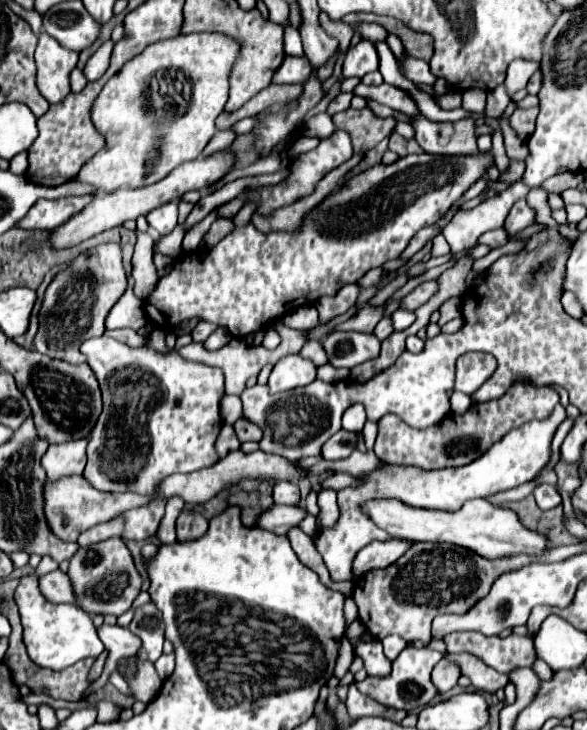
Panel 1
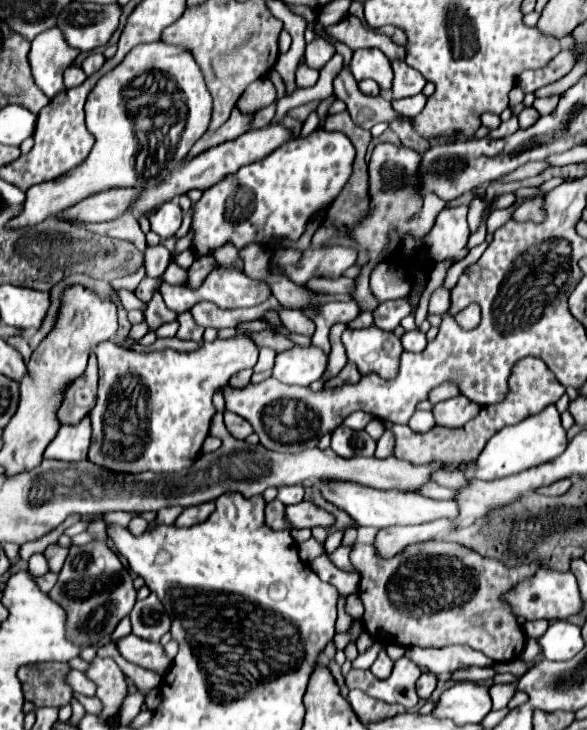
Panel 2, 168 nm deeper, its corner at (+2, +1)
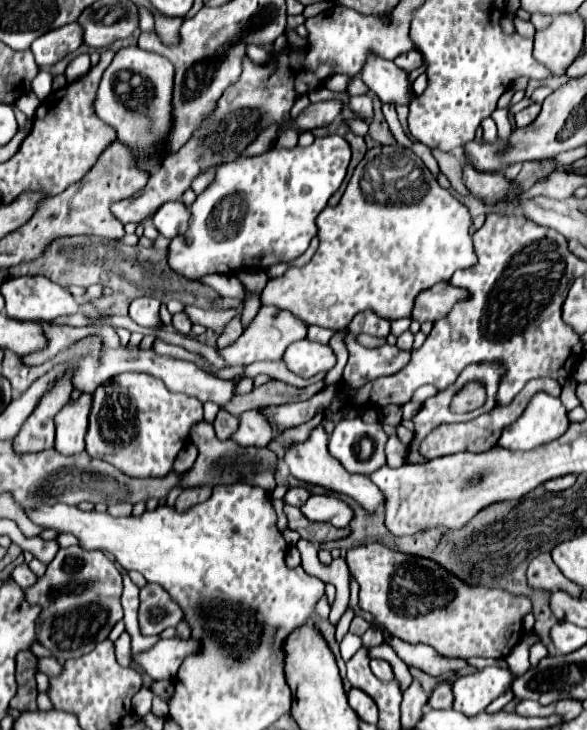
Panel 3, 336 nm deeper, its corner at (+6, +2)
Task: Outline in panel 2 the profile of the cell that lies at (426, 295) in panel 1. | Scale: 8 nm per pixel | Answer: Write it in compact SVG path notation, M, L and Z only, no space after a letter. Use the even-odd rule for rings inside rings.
M387 300L383 302L377 310L373 310L373 322L375 326L387 330L387 332L393 332L399 322L411 314L411 306L407 300Z

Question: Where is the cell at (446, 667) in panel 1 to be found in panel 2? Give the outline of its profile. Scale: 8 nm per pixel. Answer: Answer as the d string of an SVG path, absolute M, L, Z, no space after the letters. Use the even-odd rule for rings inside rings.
M423 674L419 678L419 684L417 684L417 692L419 692L419 698L421 700L427 700L431 696L431 692L435 690L435 684L437 684L437 678L433 674Z

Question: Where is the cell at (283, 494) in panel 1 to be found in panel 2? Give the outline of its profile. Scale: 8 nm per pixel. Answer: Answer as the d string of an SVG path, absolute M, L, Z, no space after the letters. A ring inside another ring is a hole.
M283 486L283 488L279 488L277 500L281 500L287 506L299 504L303 500L303 486Z

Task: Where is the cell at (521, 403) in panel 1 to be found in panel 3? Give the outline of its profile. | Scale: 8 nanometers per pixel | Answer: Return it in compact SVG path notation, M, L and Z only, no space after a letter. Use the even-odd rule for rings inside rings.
M531 379L523 391L519 391L519 395L509 403L509 405L501 405L501 407L495 407L491 411L487 411L485 415L473 419L473 421L467 421L467 423L451 423L451 425L439 425L437 429L433 429L419 445L417 445L417 451L419 455L423 455L425 459L435 459L435 457L445 457L445 455L453 455L453 453L459 453L459 451L471 451L471 453L483 453L487 451L489 447L493 447L503 431L503 427L511 425L513 421L517 421L525 407L529 405L531 397L535 393L549 393L553 397L559 397L561 393L561 385L555 381L555 379Z

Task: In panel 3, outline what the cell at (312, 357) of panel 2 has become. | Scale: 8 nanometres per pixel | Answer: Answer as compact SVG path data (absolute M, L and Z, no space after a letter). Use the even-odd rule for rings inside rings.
M295 341L291 347L287 347L283 361L289 371L303 379L311 379L313 375L321 371L329 371L335 365L335 353L329 345L313 343L313 341Z

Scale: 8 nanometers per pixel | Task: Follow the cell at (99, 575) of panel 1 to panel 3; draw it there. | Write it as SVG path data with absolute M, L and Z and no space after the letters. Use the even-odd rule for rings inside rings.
M81 547L59 549L47 573L25 589L27 601L43 607L37 627L39 641L57 661L87 655L97 643L107 639L113 625L123 619L121 593L123 583L115 563L101 551L87 551Z

